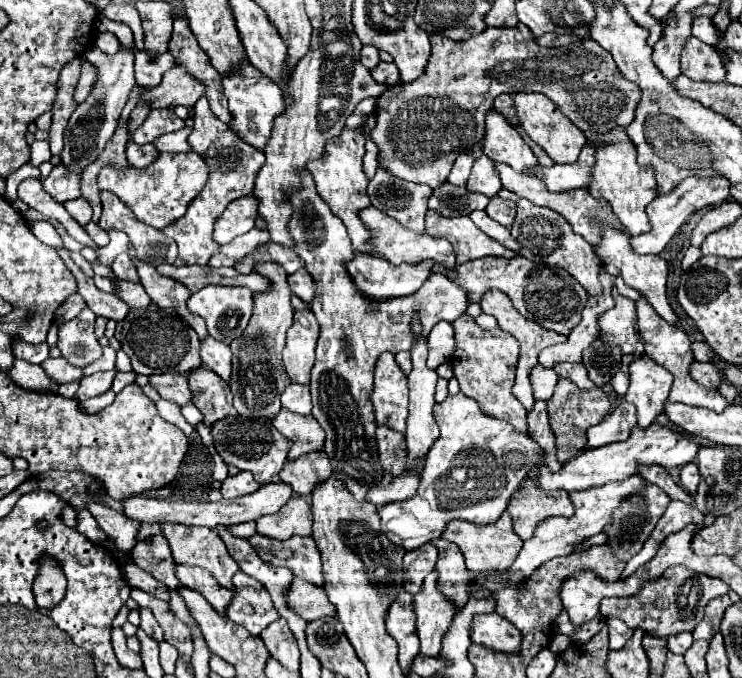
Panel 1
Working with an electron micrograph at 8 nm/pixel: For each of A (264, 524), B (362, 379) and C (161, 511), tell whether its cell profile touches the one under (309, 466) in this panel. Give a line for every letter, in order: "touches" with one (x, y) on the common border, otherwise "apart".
A: touches (301, 496)
B: touches (330, 462)
C: touches (288, 485)

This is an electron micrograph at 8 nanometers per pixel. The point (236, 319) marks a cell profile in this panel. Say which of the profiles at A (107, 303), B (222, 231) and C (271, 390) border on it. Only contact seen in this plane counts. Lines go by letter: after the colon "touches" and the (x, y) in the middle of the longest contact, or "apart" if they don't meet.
A: apart
B: apart
C: touches (248, 322)

